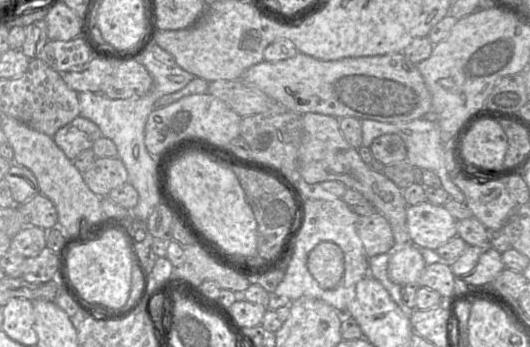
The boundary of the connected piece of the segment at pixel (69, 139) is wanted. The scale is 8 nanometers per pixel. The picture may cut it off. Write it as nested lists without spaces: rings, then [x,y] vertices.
[[[79,115],[61,127],[52,138],[73,161],[82,151],[91,149],[94,142],[101,136],[101,131],[95,123]]]

